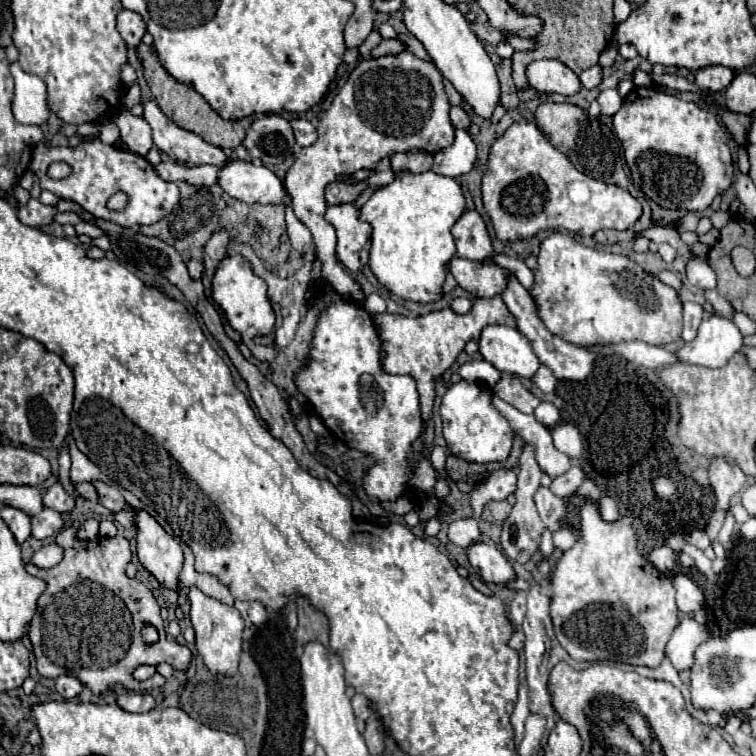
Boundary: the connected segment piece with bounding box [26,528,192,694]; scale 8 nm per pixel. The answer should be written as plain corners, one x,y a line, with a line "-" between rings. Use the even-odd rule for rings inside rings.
64,528
56,536
56,542
64,548
64,560
58,566
42,570
42,568
34,566
32,562
26,564
28,574
42,578
46,582
46,590
38,598
36,614
34,614
34,618
30,620
30,626
28,626
28,634
30,634
30,640
32,640
36,666
38,666
40,676
58,678
62,674
70,674
70,676
74,674
94,694
100,694
116,682
124,684
128,690
134,690
134,692
142,692
142,690
162,686
164,678
158,676
158,674
152,676
146,682
140,682
140,680
134,678
134,670
142,664
156,666
160,662
166,662
176,670
186,670
186,666
192,658
190,650
184,650
184,646
166,640
164,624
162,624
162,618
160,618
160,606
156,604
156,598
152,596
152,592
144,584
140,584
134,578
128,578
126,572
124,572
126,564
130,562
130,544
128,544
126,538
114,536
114,538
98,538
98,540
84,542
84,540
76,538
74,528
-
142,622
156,626
156,630
160,634
160,640
156,644
146,646
142,642
142,636
140,636

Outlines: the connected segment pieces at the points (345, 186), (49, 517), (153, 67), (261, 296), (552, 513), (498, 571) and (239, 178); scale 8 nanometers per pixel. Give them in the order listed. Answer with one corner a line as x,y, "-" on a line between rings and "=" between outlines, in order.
336,180
326,186
326,202
328,206
338,206
342,202
356,202
356,198
368,188
368,182
360,182
350,186
346,180
=
44,508
42,512
32,516
32,538
46,540
46,538
54,536
56,532
60,532
62,526
64,526
62,516
56,510
=
138,44
138,46
136,46
136,54
138,54
138,58
142,60
144,78
146,78
146,82
150,84
150,90
152,90
152,94
154,94
154,100
158,102
160,110
162,110
172,122
176,122
176,124
182,126
184,130
190,130
190,132
194,132
194,134
206,138
206,142
210,142
212,146
218,146
218,148
232,150
232,148
236,148
236,146
244,140
246,130
250,128
252,116
242,118
242,120
236,120
236,122
220,118
220,116
210,108
210,104
208,104
196,90
192,90
192,88
186,86
186,84
176,82
176,80
164,70
164,66
160,64
158,54
154,52
152,46
=
226,254
218,262
214,278
212,278
212,300
222,310
226,322
242,336
242,342
250,348
252,356
262,362
272,364
278,356
278,346
276,344
270,344
270,346
254,344
256,334
268,334
274,326
274,310
268,298
268,286
262,278
258,278
258,274
254,274
250,262
246,262
242,254
=
540,486
534,494
534,502
538,508
538,514
544,522
546,528
550,528
552,532
560,528
560,520
566,518
566,504
562,498
554,496
546,486
=
476,542
468,548
468,560
470,560
472,568
488,584
506,586
508,582
516,580
516,572
512,568
512,564
496,546
=
228,158
226,166
218,168
218,184
232,198
248,204
290,204
290,198
274,172
266,166
254,166
252,162
238,158

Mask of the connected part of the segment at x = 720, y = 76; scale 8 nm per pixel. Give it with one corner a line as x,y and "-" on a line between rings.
708,66
708,68
702,68
696,72
694,84
704,92
714,94
714,92
726,90
726,86
732,80
734,80
734,70
730,70
726,66

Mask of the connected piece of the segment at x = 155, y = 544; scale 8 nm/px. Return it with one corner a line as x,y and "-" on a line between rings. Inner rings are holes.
136,510
136,554
140,564
156,576
166,588
178,586
178,572
182,570
180,544
144,510

